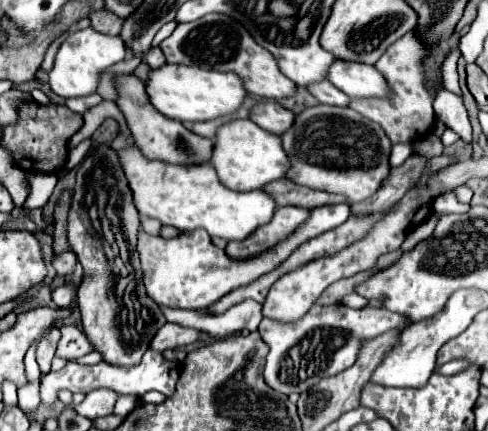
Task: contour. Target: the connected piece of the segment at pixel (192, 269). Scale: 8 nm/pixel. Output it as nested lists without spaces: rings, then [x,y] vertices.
[[[333,204],[333,206],[319,206],[315,210],[309,210],[309,218],[291,238],[285,238],[279,242],[275,250],[267,250],[263,254],[257,254],[253,258],[247,258],[247,262],[231,262],[227,258],[225,250],[217,248],[209,234],[205,230],[193,230],[191,234],[181,232],[175,238],[161,238],[161,236],[149,236],[145,232],[139,232],[137,238],[137,250],[139,260],[143,268],[143,284],[147,294],[163,306],[169,308],[189,308],[189,310],[203,310],[229,292],[243,288],[255,278],[261,278],[263,274],[275,270],[281,262],[285,262],[303,242],[333,230],[335,226],[343,224],[349,218],[349,204]]]

